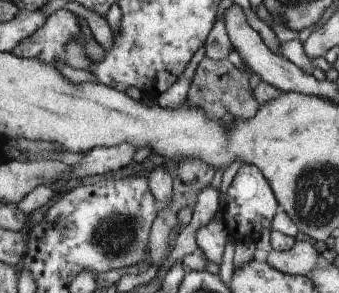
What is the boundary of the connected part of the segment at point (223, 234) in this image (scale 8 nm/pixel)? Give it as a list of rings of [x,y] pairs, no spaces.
[[[217,220],[211,222],[207,226],[203,226],[197,232],[197,242],[199,242],[199,252],[205,254],[205,258],[213,264],[213,268],[217,268],[223,260],[225,254],[225,246],[229,240],[229,230],[227,230],[227,222],[225,220]]]

